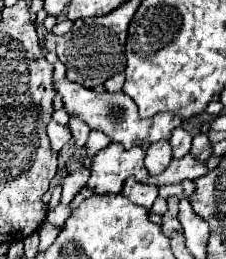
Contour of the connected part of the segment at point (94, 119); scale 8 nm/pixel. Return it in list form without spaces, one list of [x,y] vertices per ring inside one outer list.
[[[61,61],[55,63],[53,81],[55,81],[55,89],[63,95],[65,109],[67,109],[69,115],[79,115],[79,119],[83,119],[91,129],[105,133],[111,141],[121,143],[127,149],[133,147],[133,145],[147,147],[147,145],[157,143],[161,139],[169,139],[171,131],[181,125],[181,119],[177,115],[171,115],[171,113],[157,113],[157,115],[153,115],[149,119],[141,119],[137,115],[135,103],[131,103],[131,99],[127,99],[127,95],[123,95],[123,91],[95,93],[91,89],[85,89],[85,87],[77,85],[77,83],[67,81],[65,79],[65,65]]]

